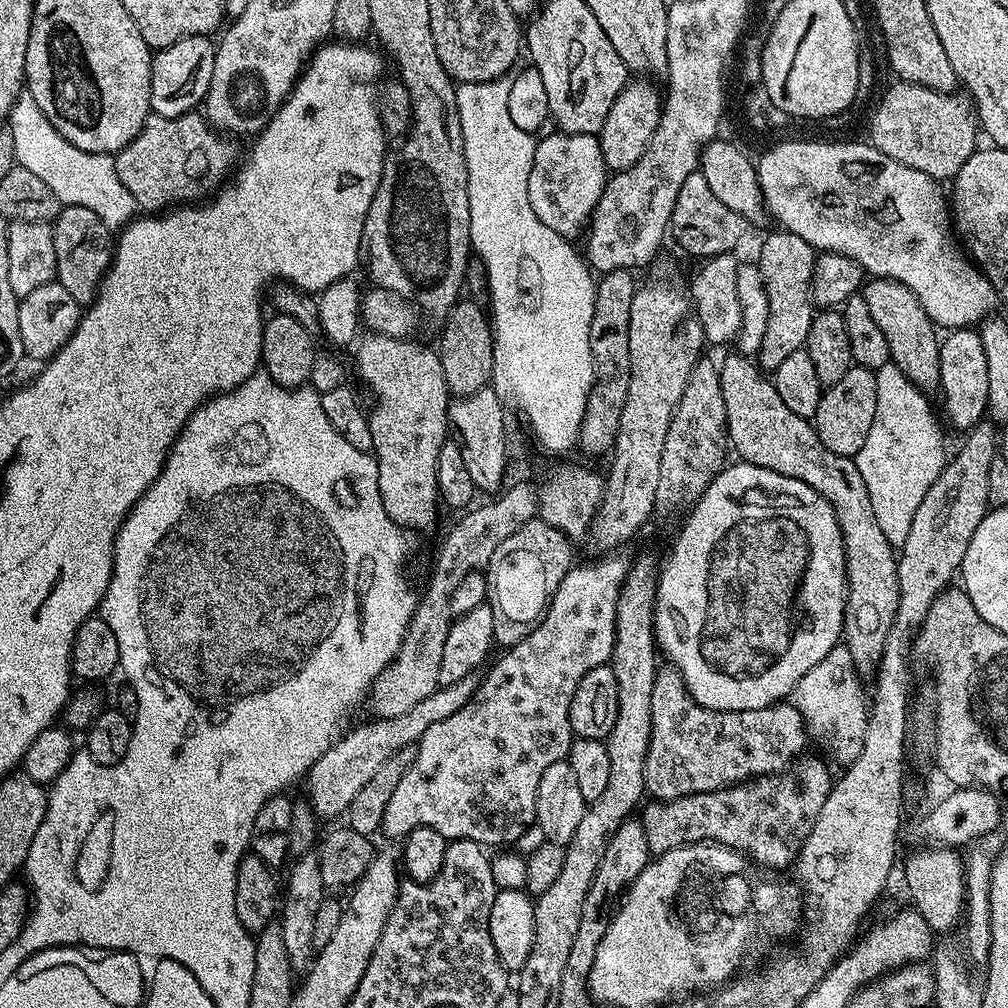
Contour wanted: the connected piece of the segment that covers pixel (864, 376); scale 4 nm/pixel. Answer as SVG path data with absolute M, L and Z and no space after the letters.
M854 366L834 386L824 388L814 417L816 433L822 438L826 450L855 458L866 443L866 434L874 422L874 410L878 410L878 382L873 369Z

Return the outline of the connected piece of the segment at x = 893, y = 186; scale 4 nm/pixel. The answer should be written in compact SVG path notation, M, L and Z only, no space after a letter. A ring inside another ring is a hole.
M784 140L781 144L776 144L761 160L755 161L757 182L760 184L761 194L764 196L764 207L767 215L773 220L776 219L781 229L786 232L793 232L798 238L810 242L810 246L817 250L826 252L836 252L839 256L850 258L858 262L869 277L877 280L893 280L902 282L922 302L922 310L932 320L932 323L944 330L955 330L969 326L979 325L989 319L992 312L998 308L998 297L994 286L988 281L988 277L979 267L962 251L957 237L954 235L954 224L950 219L950 204L946 199L946 192L942 189L941 181L930 178L930 174L922 174L922 170L914 170L886 154L882 154L878 149L872 147L871 143L863 142L859 144L856 140L848 140L845 144L827 144L824 140Z

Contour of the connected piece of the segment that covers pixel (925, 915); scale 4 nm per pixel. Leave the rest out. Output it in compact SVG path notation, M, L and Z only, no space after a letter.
M924 846L904 864L904 884L908 887L908 896L913 900L915 911L928 923L933 933L948 932L961 923L966 907L966 889L964 886L965 861L959 851L948 846Z

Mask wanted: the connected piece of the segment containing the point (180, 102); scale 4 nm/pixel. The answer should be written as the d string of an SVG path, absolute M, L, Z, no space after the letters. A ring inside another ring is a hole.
M211 35L187 36L153 55L150 66L150 106L155 115L178 118L187 112L197 111L203 105L210 90L210 78L214 78L216 44L212 39Z

